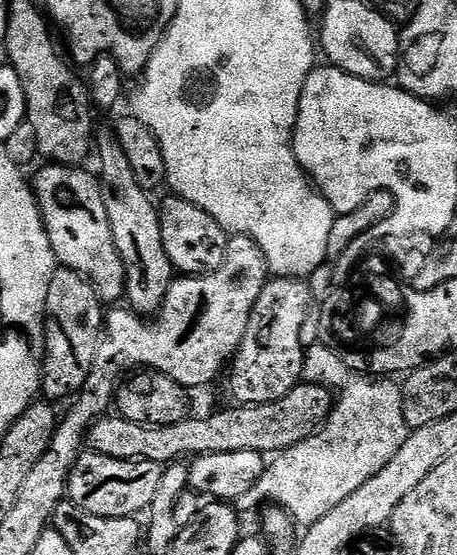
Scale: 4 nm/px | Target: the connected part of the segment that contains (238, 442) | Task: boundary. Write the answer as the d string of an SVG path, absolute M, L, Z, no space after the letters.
M300 383L288 391L284 399L276 399L272 403L235 404L234 409L222 409L211 417L191 415L185 421L171 425L141 425L117 415L107 415L90 429L88 445L93 452L112 459L155 461L163 466L220 451L256 451L263 455L277 455L317 433L334 410L335 400L335 394L325 385Z

